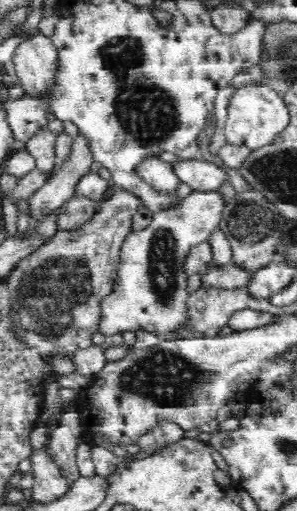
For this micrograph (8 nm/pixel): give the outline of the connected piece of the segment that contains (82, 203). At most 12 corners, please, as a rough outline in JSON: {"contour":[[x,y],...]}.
{"contour":[[74,195],[57,208],[61,230],[80,228],[100,202]]}

